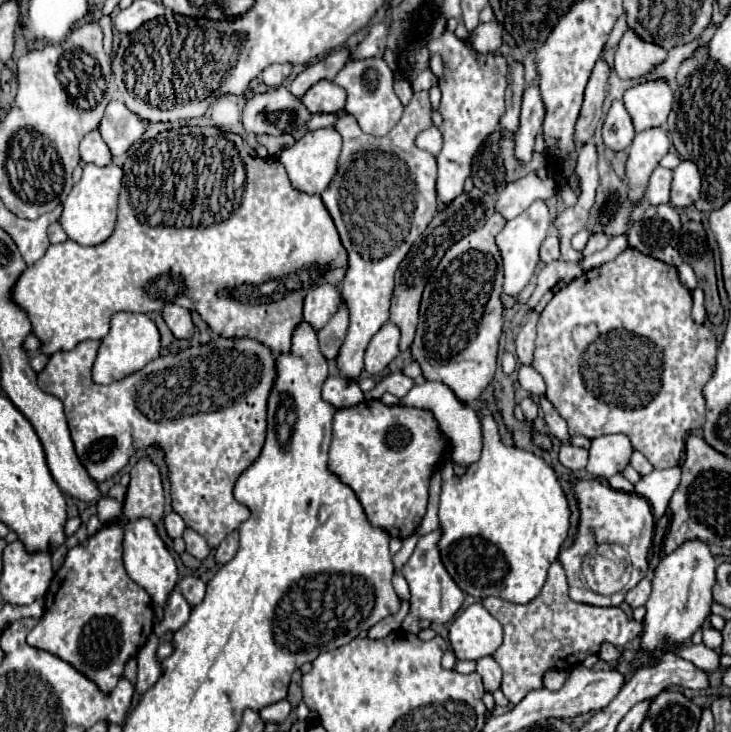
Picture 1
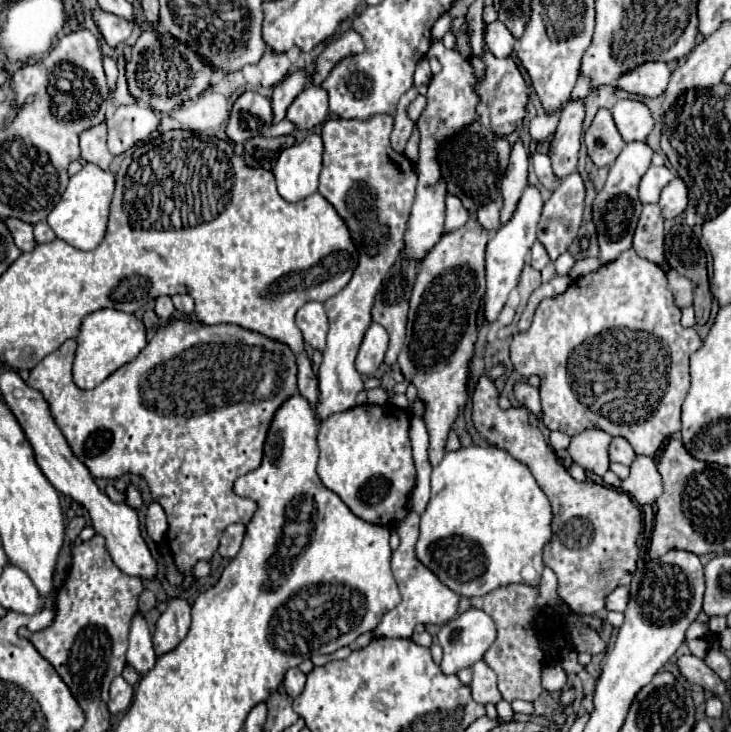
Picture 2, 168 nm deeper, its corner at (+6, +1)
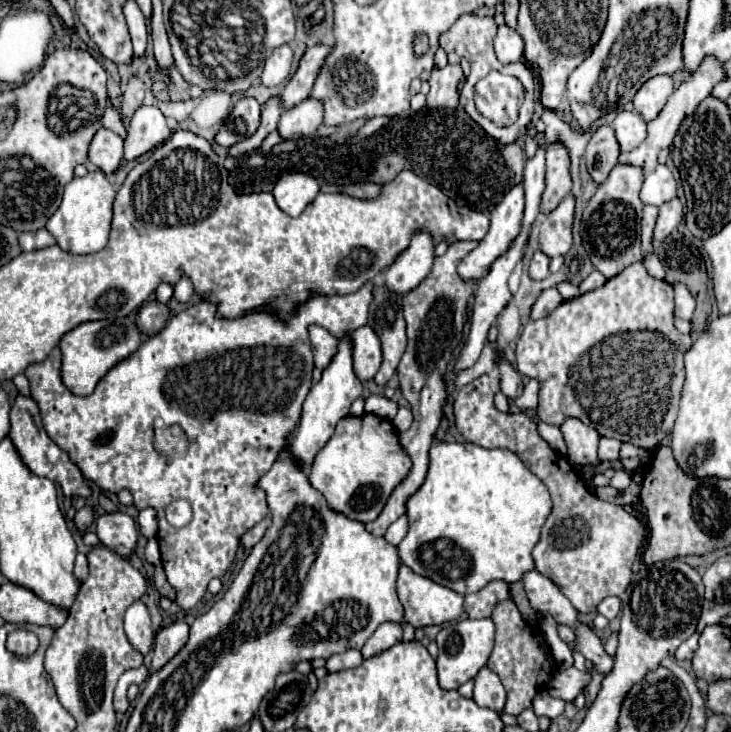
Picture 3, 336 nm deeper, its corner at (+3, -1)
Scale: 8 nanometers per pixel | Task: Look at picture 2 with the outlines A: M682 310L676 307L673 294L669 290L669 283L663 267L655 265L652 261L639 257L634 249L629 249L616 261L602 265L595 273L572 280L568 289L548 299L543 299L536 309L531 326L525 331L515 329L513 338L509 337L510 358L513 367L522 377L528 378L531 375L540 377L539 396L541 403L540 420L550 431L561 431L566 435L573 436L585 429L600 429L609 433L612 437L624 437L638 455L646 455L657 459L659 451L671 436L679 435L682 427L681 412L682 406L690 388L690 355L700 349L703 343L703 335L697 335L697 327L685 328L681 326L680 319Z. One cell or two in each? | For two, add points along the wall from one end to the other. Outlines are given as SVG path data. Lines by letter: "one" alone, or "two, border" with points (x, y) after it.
A: one

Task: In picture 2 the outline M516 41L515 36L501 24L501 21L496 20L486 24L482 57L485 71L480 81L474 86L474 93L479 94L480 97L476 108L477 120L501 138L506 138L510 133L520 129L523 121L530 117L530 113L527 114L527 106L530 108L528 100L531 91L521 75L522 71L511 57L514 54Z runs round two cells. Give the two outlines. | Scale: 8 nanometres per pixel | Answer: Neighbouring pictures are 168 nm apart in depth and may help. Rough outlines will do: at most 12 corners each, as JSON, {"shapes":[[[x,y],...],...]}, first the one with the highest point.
{"shapes":[[[501,21],[486,24],[484,42],[494,57],[514,54],[513,36]],[[484,46],[474,86],[477,120],[507,137],[530,117],[528,84],[513,58]]]}

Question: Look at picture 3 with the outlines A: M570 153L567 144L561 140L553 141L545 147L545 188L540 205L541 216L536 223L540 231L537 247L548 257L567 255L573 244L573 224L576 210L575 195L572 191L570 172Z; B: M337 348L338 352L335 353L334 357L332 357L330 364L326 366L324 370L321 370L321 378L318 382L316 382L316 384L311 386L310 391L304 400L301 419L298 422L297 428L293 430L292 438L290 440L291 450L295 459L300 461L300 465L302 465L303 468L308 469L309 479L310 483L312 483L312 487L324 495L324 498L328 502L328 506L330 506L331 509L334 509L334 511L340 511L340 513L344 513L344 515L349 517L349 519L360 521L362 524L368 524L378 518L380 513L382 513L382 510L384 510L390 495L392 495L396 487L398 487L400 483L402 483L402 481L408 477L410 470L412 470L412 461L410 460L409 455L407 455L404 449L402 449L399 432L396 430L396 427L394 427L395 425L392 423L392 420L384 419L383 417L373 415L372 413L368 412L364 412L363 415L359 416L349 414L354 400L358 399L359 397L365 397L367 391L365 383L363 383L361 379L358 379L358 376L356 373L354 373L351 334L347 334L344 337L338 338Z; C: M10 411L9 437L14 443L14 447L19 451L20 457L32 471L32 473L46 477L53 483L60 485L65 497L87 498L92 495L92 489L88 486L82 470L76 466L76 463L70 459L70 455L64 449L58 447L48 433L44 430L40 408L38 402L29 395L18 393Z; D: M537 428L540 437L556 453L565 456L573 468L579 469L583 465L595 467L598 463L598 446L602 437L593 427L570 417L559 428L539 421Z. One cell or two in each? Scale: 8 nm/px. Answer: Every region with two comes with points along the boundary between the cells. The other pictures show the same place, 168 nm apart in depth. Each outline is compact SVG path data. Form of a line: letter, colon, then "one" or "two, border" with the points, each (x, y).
A: two, border (570, 193), (547, 213), (541, 214)
B: two, border (348, 414), (335, 425), (333, 433), (317, 451), (308, 469)
C: one
D: two, border (559, 427), (565, 441), (565, 456)

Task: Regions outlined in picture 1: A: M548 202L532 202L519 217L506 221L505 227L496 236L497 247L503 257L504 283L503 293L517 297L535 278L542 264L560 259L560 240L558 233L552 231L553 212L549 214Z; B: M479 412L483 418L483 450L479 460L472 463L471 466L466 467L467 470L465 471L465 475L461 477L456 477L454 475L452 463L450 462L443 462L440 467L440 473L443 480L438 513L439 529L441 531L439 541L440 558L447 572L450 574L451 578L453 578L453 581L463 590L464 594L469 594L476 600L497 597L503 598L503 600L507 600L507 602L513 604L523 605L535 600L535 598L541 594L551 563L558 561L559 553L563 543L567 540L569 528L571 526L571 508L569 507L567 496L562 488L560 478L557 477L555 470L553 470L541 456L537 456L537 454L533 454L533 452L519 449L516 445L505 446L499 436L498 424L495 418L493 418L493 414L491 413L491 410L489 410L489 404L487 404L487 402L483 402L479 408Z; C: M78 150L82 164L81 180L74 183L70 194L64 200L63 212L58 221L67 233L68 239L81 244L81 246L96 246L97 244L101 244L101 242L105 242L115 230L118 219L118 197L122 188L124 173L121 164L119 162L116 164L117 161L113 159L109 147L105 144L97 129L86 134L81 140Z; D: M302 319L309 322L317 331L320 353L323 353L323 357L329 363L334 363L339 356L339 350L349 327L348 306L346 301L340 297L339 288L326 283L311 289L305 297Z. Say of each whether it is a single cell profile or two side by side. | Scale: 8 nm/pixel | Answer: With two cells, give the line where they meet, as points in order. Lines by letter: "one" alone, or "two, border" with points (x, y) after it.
A: two, border (552, 231), (540, 243), (539, 260), (541, 264)
B: one
C: two, border (113, 160), (105, 165), (97, 165), (91, 162), (84, 162), (82, 164)
D: two, border (342, 299), (326, 324), (317, 331)

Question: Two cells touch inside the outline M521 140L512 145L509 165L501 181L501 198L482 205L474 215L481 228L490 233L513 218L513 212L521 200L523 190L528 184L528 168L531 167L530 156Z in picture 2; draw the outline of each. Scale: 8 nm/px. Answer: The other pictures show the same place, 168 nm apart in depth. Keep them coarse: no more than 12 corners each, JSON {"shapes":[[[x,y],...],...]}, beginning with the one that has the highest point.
{"shapes":[[[521,140],[512,145],[501,181],[500,226],[528,184],[530,156]],[[502,198],[482,205],[474,215],[490,233],[500,228]]]}

